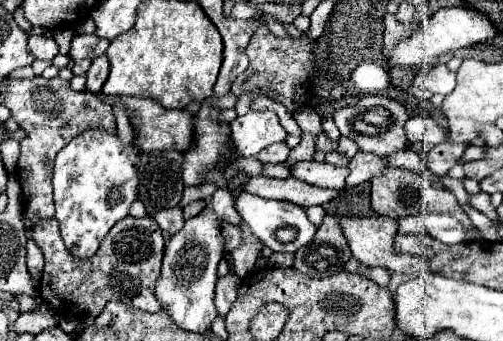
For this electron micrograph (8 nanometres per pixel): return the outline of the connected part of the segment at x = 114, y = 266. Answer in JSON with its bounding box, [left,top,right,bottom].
[31,218,165,320]

